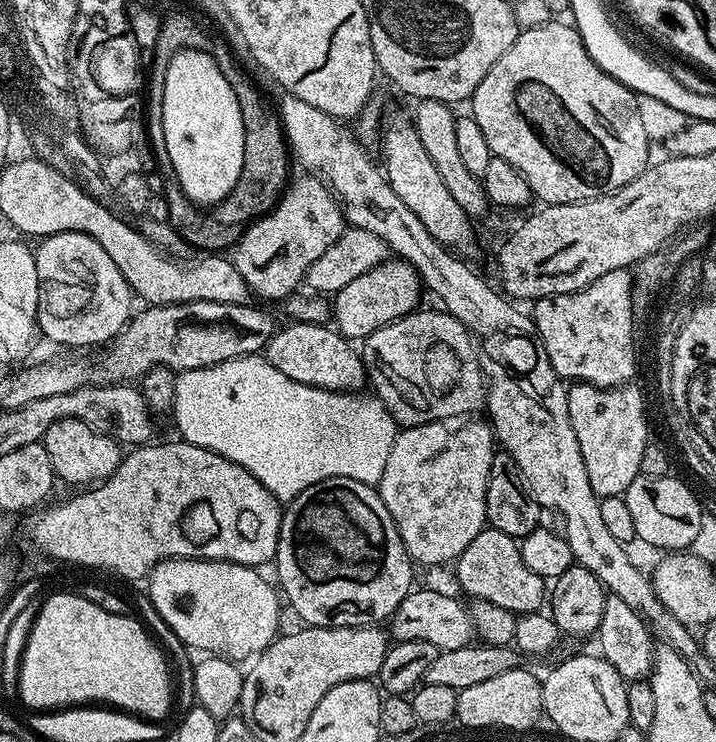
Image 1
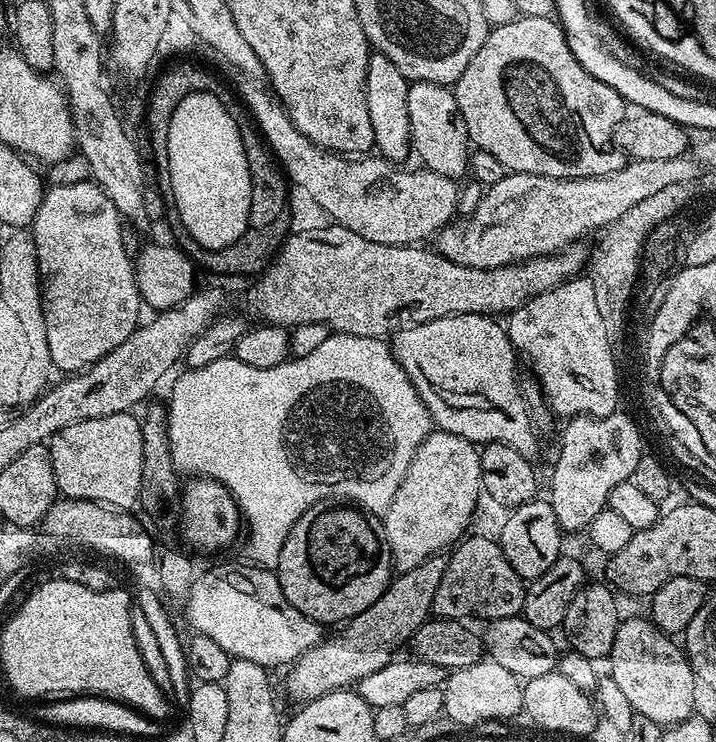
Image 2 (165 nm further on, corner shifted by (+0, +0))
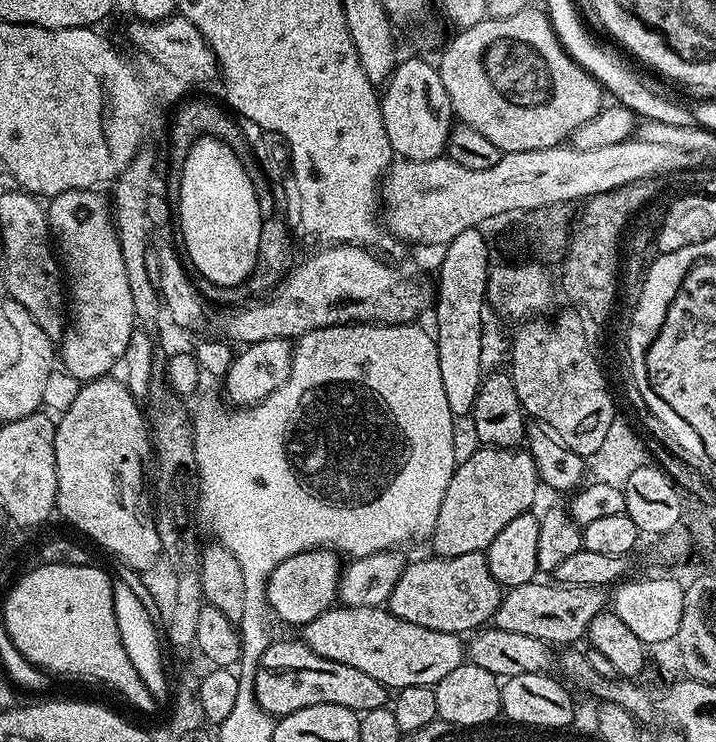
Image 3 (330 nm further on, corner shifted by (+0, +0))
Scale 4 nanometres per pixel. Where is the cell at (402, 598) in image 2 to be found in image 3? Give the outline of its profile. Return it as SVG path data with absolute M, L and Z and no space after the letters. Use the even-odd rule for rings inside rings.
M487 446L477 449L457 463L450 486L446 486L446 495L442 497L438 522L434 522L430 543L436 551L433 553L445 560L458 558L458 554L487 550L508 523L533 507L536 488L541 487L534 458L528 451Z

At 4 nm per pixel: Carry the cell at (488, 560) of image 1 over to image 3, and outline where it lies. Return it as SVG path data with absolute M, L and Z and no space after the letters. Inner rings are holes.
M484 552L458 554L458 558L431 558L432 560L416 560L405 563L404 572L398 578L387 602L388 611L402 618L406 622L414 622L414 626L426 626L426 630L442 630L468 634L479 630L495 617L502 589L500 583L490 574L488 557Z

